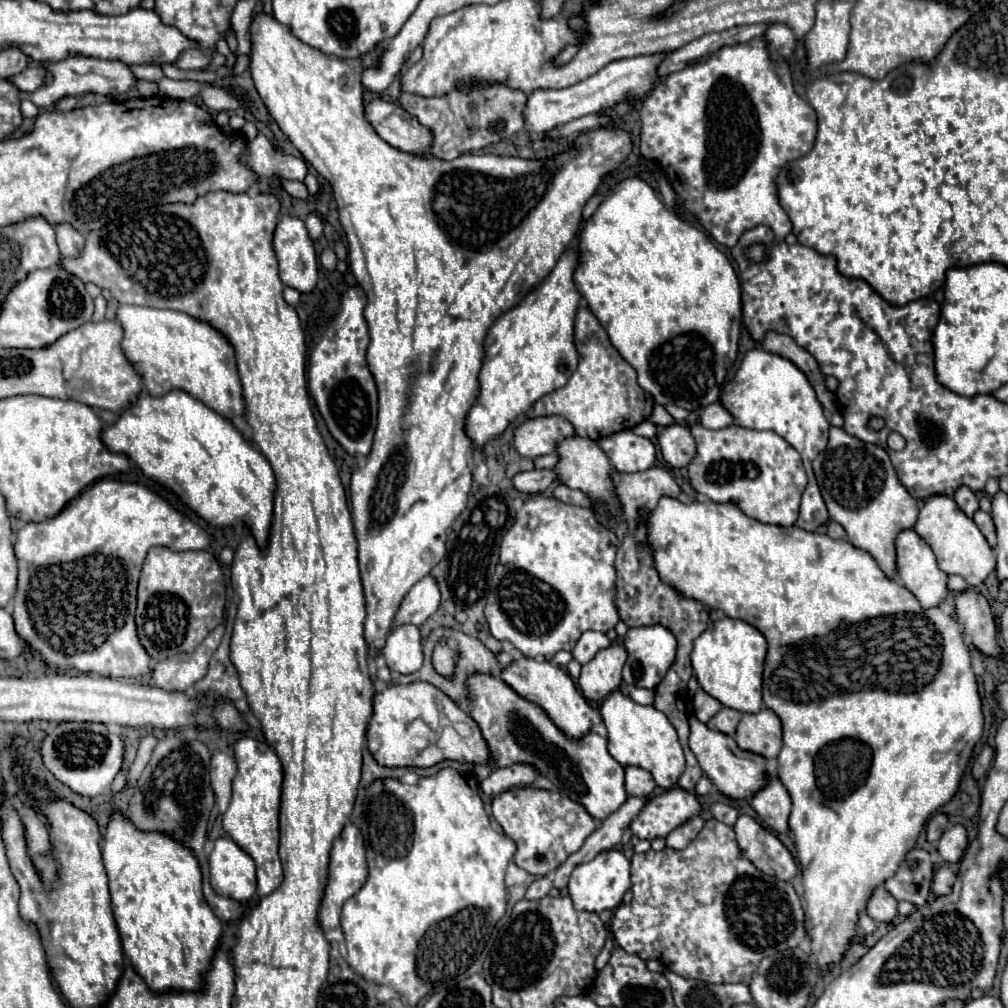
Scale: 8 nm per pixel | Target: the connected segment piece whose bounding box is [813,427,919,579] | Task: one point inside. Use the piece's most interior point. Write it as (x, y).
(860, 487)

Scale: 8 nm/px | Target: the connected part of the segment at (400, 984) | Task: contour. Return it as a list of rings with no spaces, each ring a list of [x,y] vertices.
[[[449,767],[441,769],[437,775],[421,777],[417,785],[407,785],[407,783],[401,783],[399,779],[375,779],[367,787],[367,793],[365,793],[363,817],[361,817],[359,829],[361,829],[363,841],[365,841],[369,877],[367,877],[365,885],[359,889],[359,893],[343,903],[341,927],[343,927],[343,933],[345,933],[347,961],[349,961],[349,965],[359,975],[367,977],[367,981],[373,981],[377,985],[387,985],[387,987],[379,987],[379,991],[377,991],[379,1003],[389,1003],[393,999],[403,997],[409,1005],[415,1007],[419,1003],[419,999],[423,999],[425,995],[431,993],[431,989],[435,989],[435,985],[439,985],[439,983],[453,985],[453,983],[457,983],[465,975],[465,971],[469,969],[469,965],[483,951],[487,935],[495,929],[497,921],[505,915],[507,899],[505,899],[505,881],[503,881],[503,877],[505,877],[505,869],[507,869],[509,861],[515,855],[515,843],[509,837],[505,837],[505,835],[501,835],[501,833],[497,833],[497,831],[491,829],[489,817],[487,817],[487,813],[483,809],[483,801],[479,797],[477,781],[473,777],[469,781],[461,773],[457,773],[455,769],[449,769]]]

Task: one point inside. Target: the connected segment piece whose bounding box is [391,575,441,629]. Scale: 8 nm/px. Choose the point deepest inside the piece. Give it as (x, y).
(422, 601)

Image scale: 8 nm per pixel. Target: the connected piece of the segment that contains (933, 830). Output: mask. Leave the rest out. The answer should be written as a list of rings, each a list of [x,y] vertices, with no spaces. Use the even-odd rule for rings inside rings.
[[[935,813],[935,815],[929,819],[929,823],[927,823],[927,839],[929,839],[929,841],[937,841],[937,839],[943,835],[947,823],[949,823],[949,819],[947,819],[945,813]]]

